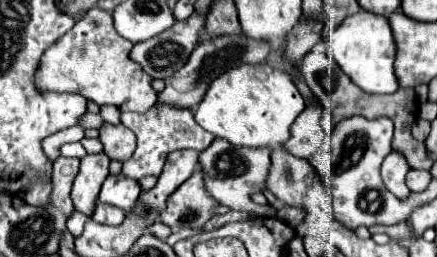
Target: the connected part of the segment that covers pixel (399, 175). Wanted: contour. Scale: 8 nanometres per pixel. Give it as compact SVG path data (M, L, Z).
M391 151L385 161L383 161L383 167L381 167L381 177L387 185L387 189L397 195L399 199L405 199L409 195L409 189L405 185L405 175L409 171L409 165L405 161L405 157L397 151Z

